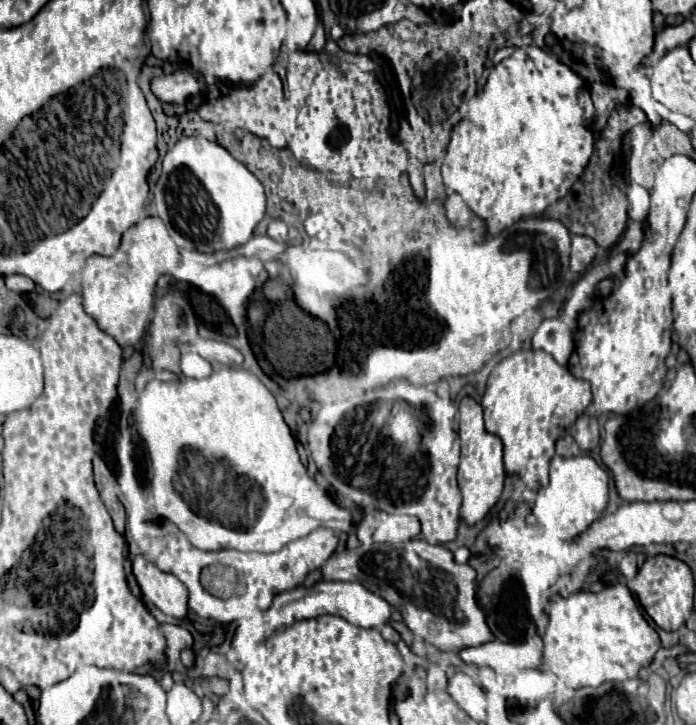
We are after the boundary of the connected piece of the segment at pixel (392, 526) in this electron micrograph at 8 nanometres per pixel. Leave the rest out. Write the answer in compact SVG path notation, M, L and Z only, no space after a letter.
M388 516L380 520L374 540L376 542L404 542L420 534L420 520L416 516Z

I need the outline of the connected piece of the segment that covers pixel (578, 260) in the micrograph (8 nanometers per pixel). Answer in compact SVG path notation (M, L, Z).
M572 236L572 262L570 268L576 274L582 274L594 260L598 246L588 236Z

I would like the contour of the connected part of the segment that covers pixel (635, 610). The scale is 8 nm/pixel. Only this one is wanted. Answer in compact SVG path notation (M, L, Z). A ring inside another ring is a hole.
M626 584L606 586L604 590L600 590L596 594L574 592L568 598L556 600L552 604L548 616L550 616L550 622L542 636L544 662L558 678L562 678L574 690L584 688L584 686L598 686L600 682L606 682L606 680L636 678L640 668L650 666L650 662L660 646L660 638L658 638L656 630L642 616L640 608Z

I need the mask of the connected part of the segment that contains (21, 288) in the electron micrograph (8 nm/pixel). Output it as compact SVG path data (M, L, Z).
M14 274L14 276L6 276L6 286L18 294L28 294L36 288L36 284L26 278L26 276L20 276L20 274Z

